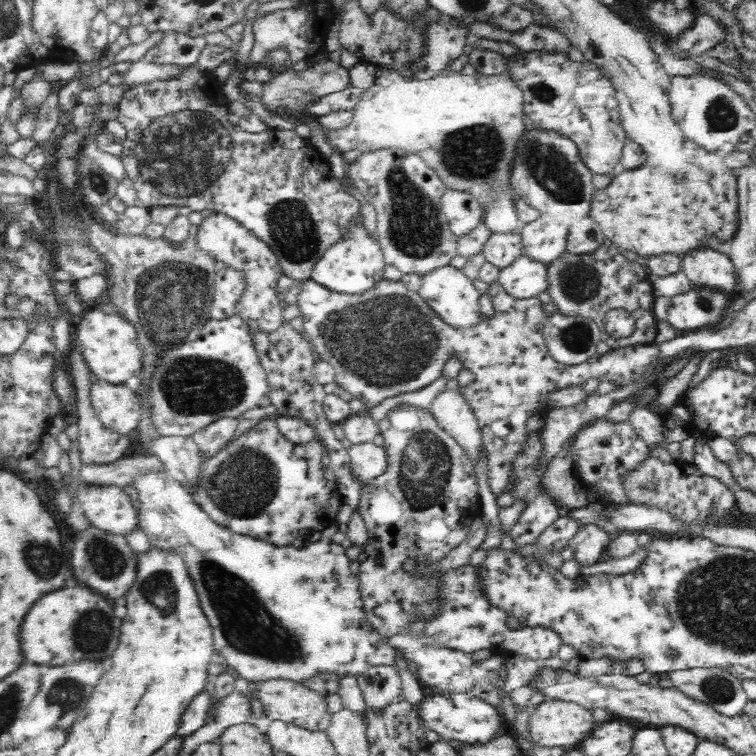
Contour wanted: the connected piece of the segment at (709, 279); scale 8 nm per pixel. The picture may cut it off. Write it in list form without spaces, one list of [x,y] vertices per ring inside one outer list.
[[[710,247],[691,249],[680,255],[680,270],[694,286],[721,288],[735,293],[736,273],[727,252],[720,252]]]

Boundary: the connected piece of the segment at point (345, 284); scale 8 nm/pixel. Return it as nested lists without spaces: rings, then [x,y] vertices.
[[[356,223],[351,226],[351,229],[341,238],[338,244],[332,245],[320,257],[320,260],[318,260],[312,269],[311,279],[335,293],[361,295],[369,291],[378,281],[383,279],[383,270],[386,266],[388,265],[385,263],[380,245],[377,244],[376,240],[370,239],[370,236],[366,235],[366,229],[362,228],[361,223]]]

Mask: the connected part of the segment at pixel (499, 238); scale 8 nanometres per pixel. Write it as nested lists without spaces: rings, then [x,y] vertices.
[[[494,233],[483,246],[485,261],[491,262],[499,269],[506,268],[521,256],[521,244],[518,234]]]

